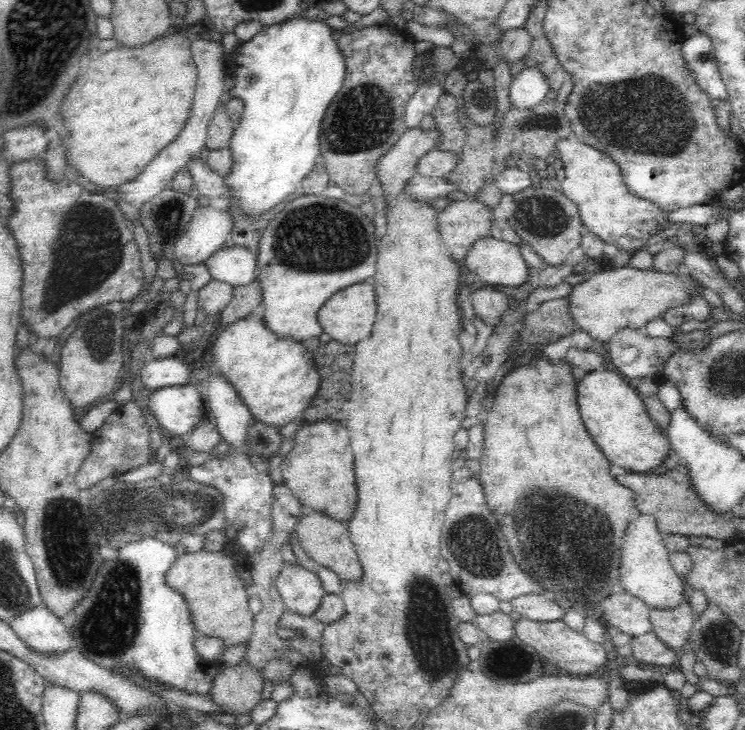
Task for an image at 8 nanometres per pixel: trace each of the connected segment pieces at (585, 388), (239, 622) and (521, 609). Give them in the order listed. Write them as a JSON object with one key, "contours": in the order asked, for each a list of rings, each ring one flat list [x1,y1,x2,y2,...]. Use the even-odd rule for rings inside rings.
{"contours":[[[606,369,584,373,576,382,576,405,590,439,611,464,628,472,650,473,670,452,667,434,654,425,645,404,619,373]],[[201,551,178,555,172,566,164,573,164,584,177,592,188,605,189,618,193,628,200,635,219,638,224,647,231,648,244,645,252,636,254,615,248,609,248,595,242,587,242,580,238,577,236,560,224,552]],[[524,594,509,600,511,609,528,620,550,622,561,619,565,614,554,602,542,598,540,594]]]}

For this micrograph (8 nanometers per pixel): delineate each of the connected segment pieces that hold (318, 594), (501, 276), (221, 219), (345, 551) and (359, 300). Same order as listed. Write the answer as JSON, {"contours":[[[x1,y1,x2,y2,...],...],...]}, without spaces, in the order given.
{"contours":[[[283,562,276,586,286,610,312,615,325,595,324,584,318,574,298,563]],[[492,235,476,238,461,260,464,272,473,272,486,286,520,286,528,275,518,247]],[[213,201,212,204,202,207,203,213,199,216,193,215,184,236,176,242,174,253,176,253,176,267,181,270,186,266,193,264,202,264,204,260,210,258,214,252,220,250,221,244,226,244,228,240,229,230,233,223,231,215,232,207,230,204]],[[312,510,312,512,303,514,298,519,293,533,298,536,298,542,306,551,308,557,319,565,331,568,340,579,357,581,361,577,361,564,354,543,349,537,347,523,344,521,338,522,338,519,332,516]],[[362,281,341,288,335,292,320,307,317,321,320,323,322,332,330,335,332,340,342,344,355,345,364,340,372,330,377,302,375,299,375,285,372,281]]]}

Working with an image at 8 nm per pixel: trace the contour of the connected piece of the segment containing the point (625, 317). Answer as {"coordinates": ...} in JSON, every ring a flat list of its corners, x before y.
{"coordinates":[[627,267,598,271,582,282,571,286,567,295,567,313,578,329,589,334,596,342,609,342,620,330,643,330,650,320,670,307,686,303,692,295,700,295,699,282,680,273,660,274,650,270]]}

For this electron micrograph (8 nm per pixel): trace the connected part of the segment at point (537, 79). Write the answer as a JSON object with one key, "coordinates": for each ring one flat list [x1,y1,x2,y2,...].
{"coordinates":[[524,68,513,77,509,90,511,108,532,110,544,101,549,88,541,74,535,68]]}

